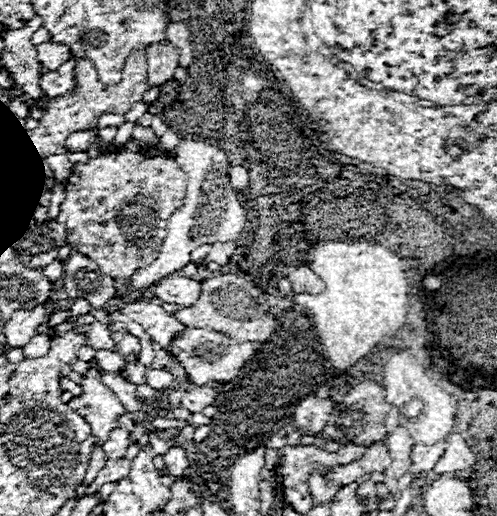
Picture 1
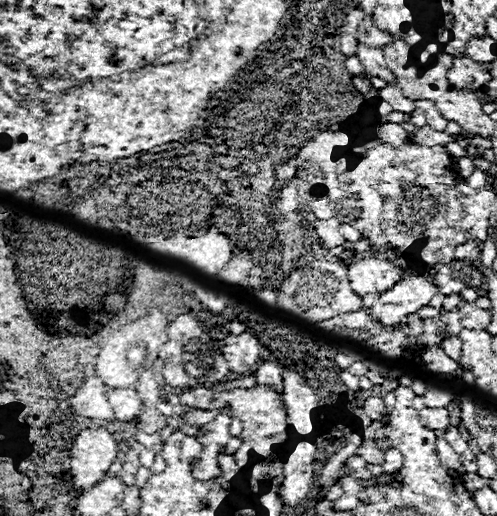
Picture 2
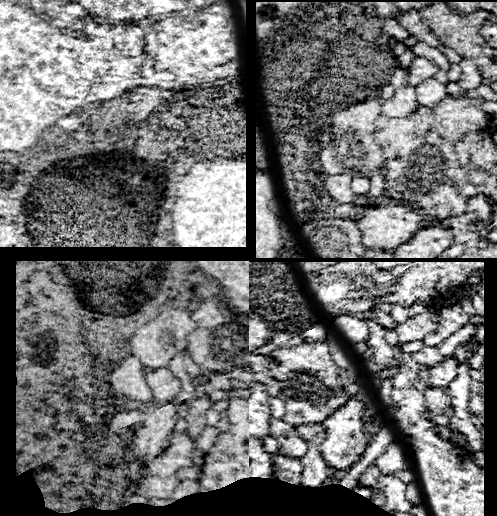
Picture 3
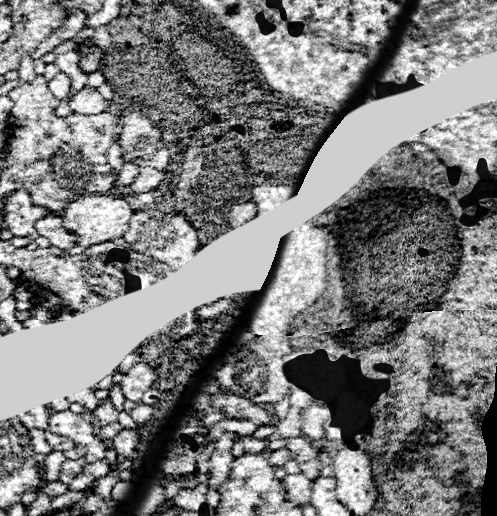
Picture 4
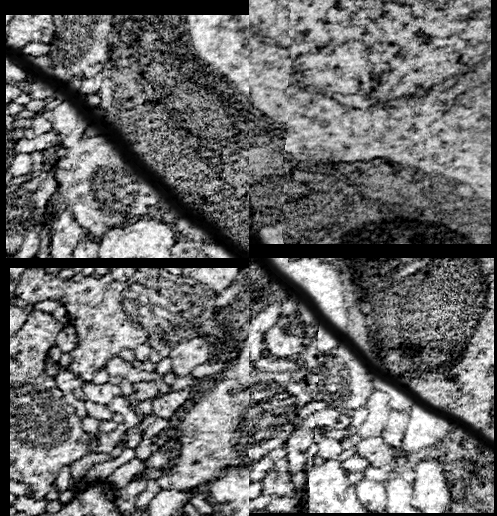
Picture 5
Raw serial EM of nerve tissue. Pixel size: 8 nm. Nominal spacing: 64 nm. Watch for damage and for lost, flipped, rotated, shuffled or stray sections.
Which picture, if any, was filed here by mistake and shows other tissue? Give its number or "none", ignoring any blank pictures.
none

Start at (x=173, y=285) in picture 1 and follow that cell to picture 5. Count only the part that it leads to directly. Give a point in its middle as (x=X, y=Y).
(x=146, y=245)

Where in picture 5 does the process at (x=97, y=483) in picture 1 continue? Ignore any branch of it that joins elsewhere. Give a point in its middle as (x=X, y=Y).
(x=106, y=444)

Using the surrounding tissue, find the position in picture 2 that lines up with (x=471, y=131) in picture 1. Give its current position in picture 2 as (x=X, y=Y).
(x=54, y=102)

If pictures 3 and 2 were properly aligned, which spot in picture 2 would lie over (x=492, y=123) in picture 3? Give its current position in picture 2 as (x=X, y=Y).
(x=454, y=168)

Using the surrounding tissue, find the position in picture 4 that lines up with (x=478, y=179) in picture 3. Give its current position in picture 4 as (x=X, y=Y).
(x=19, y=175)

